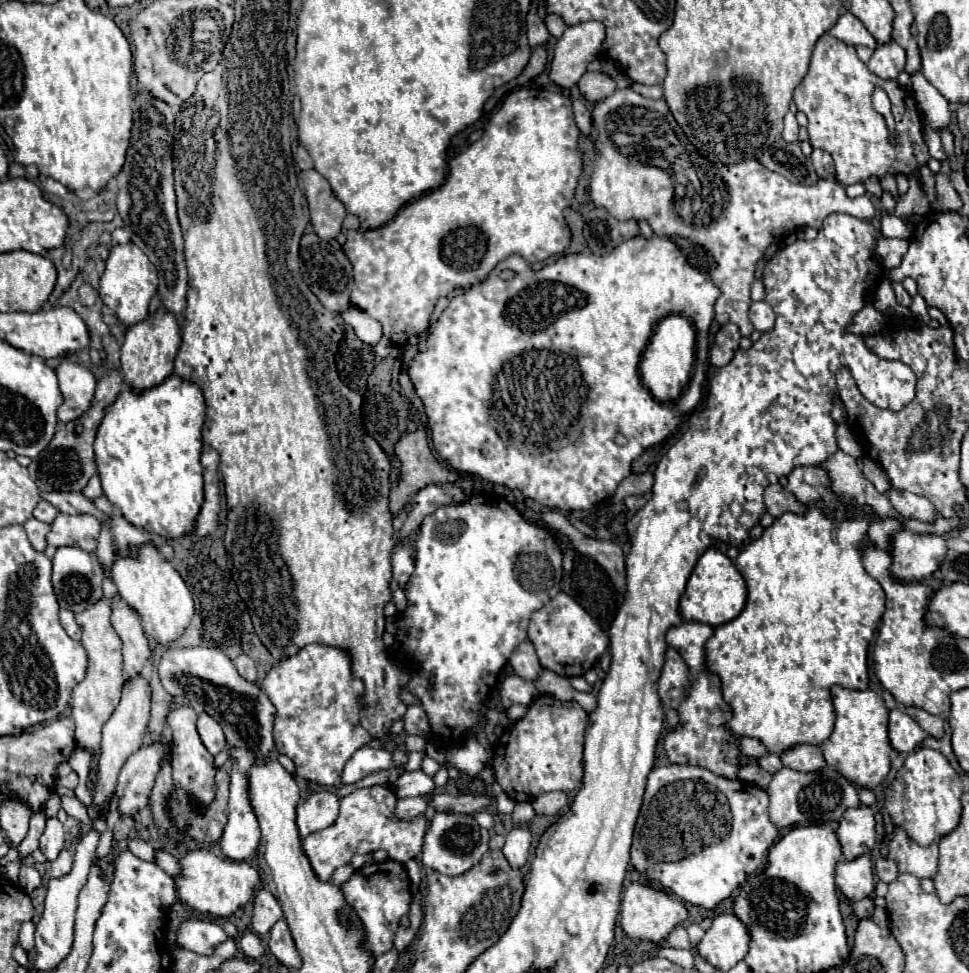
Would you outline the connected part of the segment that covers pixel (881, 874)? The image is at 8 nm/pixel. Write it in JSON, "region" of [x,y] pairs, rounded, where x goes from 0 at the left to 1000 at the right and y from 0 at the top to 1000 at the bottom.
{"region":[[[906,882],[904,884],[904,900],[906,900],[906,904],[918,909],[927,900],[927,890],[918,882]]]}

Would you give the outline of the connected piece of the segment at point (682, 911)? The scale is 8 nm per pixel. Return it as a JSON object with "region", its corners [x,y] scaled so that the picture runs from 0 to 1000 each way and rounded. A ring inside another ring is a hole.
{"region":[[[652,906],[642,921],[642,935],[640,935],[640,952],[644,960],[652,966],[663,966],[663,968],[683,968],[702,948],[710,943],[710,935],[704,925],[691,923],[687,917],[675,915],[669,909]]]}

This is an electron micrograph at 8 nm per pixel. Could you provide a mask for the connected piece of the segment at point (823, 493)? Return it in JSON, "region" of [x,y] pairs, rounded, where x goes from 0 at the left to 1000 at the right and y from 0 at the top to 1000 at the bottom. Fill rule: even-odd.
{"region":[[[824,479],[819,481],[819,485],[813,489],[813,506],[817,506],[826,516],[834,518],[836,526],[830,528],[830,530],[824,530],[824,528],[817,528],[817,526],[811,526],[807,528],[805,532],[801,532],[801,536],[797,541],[793,541],[788,545],[788,549],[774,557],[770,562],[764,566],[762,573],[760,573],[760,584],[762,588],[768,592],[770,596],[770,604],[772,604],[772,621],[768,623],[768,627],[753,639],[741,643],[737,647],[737,654],[729,660],[729,689],[743,695],[745,699],[745,717],[749,719],[749,724],[753,724],[755,728],[755,740],[749,744],[751,750],[755,750],[757,756],[774,756],[774,758],[780,758],[788,765],[788,769],[793,773],[799,773],[799,775],[807,775],[819,767],[826,767],[826,765],[838,765],[838,767],[846,767],[859,752],[861,748],[861,726],[859,726],[859,719],[857,719],[857,707],[861,703],[867,703],[871,707],[883,707],[883,709],[894,709],[897,704],[896,698],[896,664],[898,658],[902,656],[902,650],[906,645],[906,639],[912,631],[912,608],[910,608],[910,602],[892,586],[890,582],[890,571],[885,569],[888,565],[888,557],[896,557],[896,551],[894,551],[894,545],[900,536],[900,528],[898,528],[898,522],[892,522],[894,530],[896,532],[883,532],[883,534],[871,534],[871,536],[865,536],[865,534],[859,534],[854,530],[848,528],[844,516],[848,514],[854,522],[865,522],[865,512],[861,510],[861,506],[857,506],[857,499],[854,499],[854,489],[852,485],[846,481],[846,479]]]}

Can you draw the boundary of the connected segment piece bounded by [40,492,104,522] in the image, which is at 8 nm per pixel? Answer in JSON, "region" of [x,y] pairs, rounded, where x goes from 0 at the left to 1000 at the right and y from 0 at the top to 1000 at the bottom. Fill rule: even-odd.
{"region":[[[41,506],[41,510],[52,516],[58,524],[68,528],[95,528],[101,530],[101,534],[107,534],[107,528],[83,506]]]}

